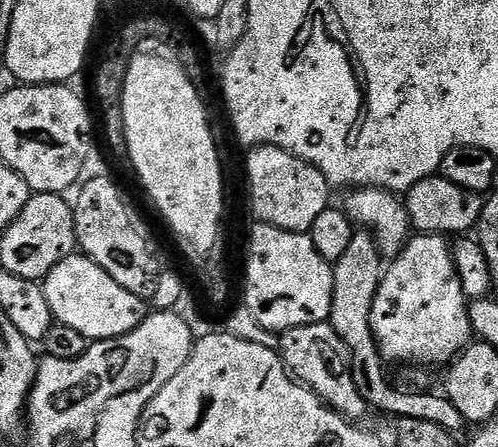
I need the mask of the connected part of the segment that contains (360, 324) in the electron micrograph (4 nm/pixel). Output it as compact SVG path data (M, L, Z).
M368 231L354 232L351 243L343 259L333 265L333 294L331 295L331 311L328 324L332 325L335 335L343 339L349 352L349 362L353 365L355 387L359 387L359 395L368 403L370 410L378 409L381 413L390 413L396 419L416 419L430 421L436 425L444 425L450 431L466 428L465 417L457 410L455 403L437 393L404 393L401 389L389 385L389 377L385 374L386 362L381 360L381 351L371 331L371 307L379 291L379 283L387 268L381 255L381 248Z

